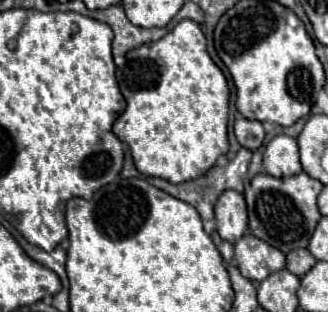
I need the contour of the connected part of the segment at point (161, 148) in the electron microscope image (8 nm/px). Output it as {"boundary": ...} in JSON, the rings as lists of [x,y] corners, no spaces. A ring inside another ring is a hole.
{"boundary":[[[182,20],[174,26],[174,30],[170,30],[164,38],[160,38],[158,42],[150,42],[150,44],[144,44],[140,48],[134,48],[126,54],[126,66],[122,68],[122,74],[124,78],[120,78],[120,86],[122,86],[122,96],[126,98],[126,110],[118,116],[118,120],[114,122],[112,126],[112,132],[116,134],[116,138],[120,142],[124,142],[128,148],[130,148],[130,154],[132,154],[132,160],[134,160],[134,166],[138,168],[140,174],[144,176],[158,176],[158,178],[164,178],[172,184],[180,184],[180,182],[186,182],[186,180],[192,180],[192,178],[198,178],[202,174],[206,174],[218,156],[226,154],[228,152],[228,82],[222,74],[222,70],[212,62],[212,58],[208,56],[206,52],[206,38],[200,30],[200,26],[192,20]]]}

